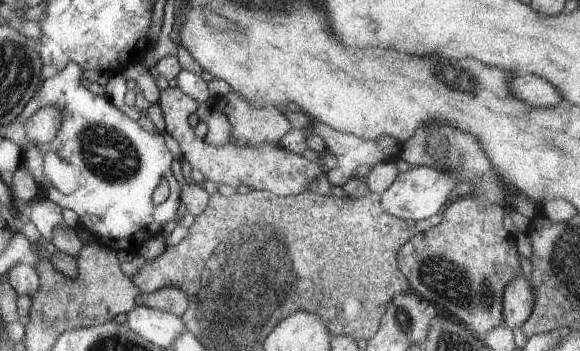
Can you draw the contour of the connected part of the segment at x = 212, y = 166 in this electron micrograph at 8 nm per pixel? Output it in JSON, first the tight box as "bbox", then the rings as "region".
{"bbox":[156,88,326,198],"region":[[[180,88],[162,90],[156,104],[160,106],[160,110],[164,114],[164,122],[166,122],[164,134],[172,136],[180,144],[182,154],[192,170],[202,172],[204,180],[210,180],[218,186],[220,184],[228,184],[232,188],[246,186],[256,192],[272,192],[278,198],[290,198],[290,196],[300,196],[304,192],[310,192],[310,184],[314,182],[314,178],[326,172],[326,168],[322,164],[310,162],[304,156],[292,154],[292,152],[284,150],[282,146],[274,146],[274,144],[262,144],[262,146],[254,146],[254,148],[242,148],[242,146],[236,146],[230,142],[224,148],[206,144],[202,138],[198,138],[194,134],[194,130],[186,122],[188,116],[198,110],[198,102],[192,100],[190,96],[182,94]]]}

